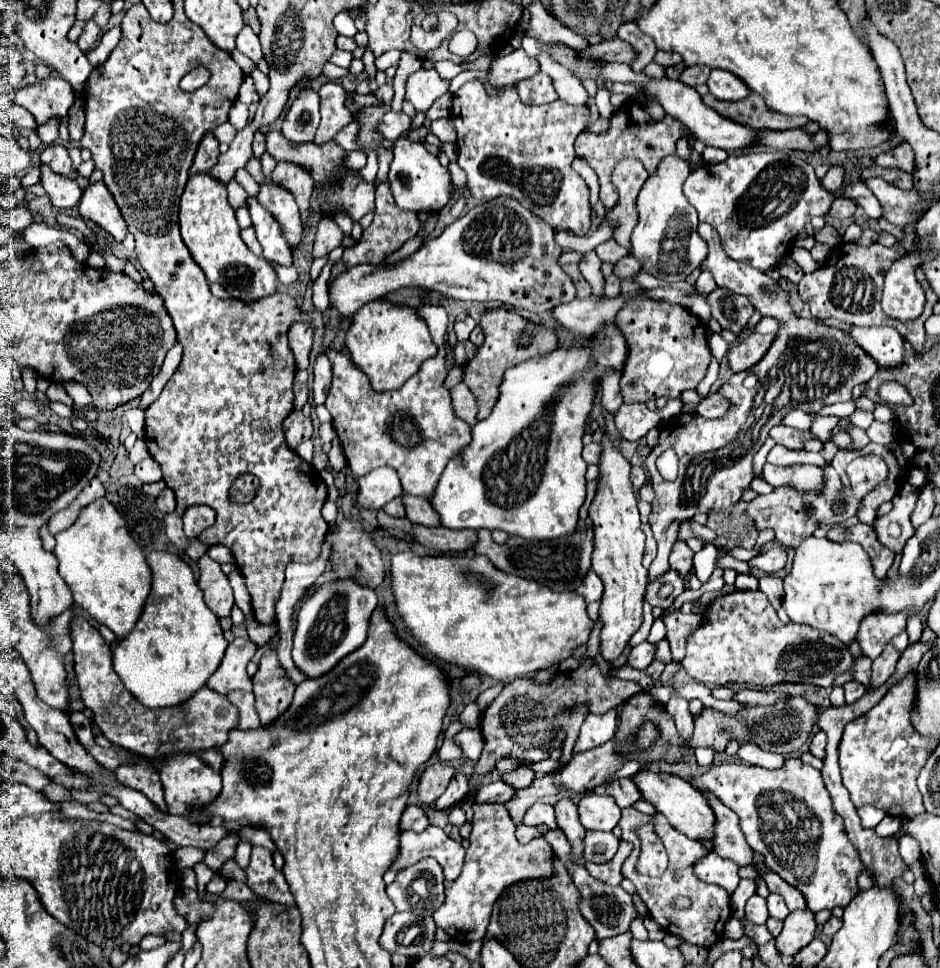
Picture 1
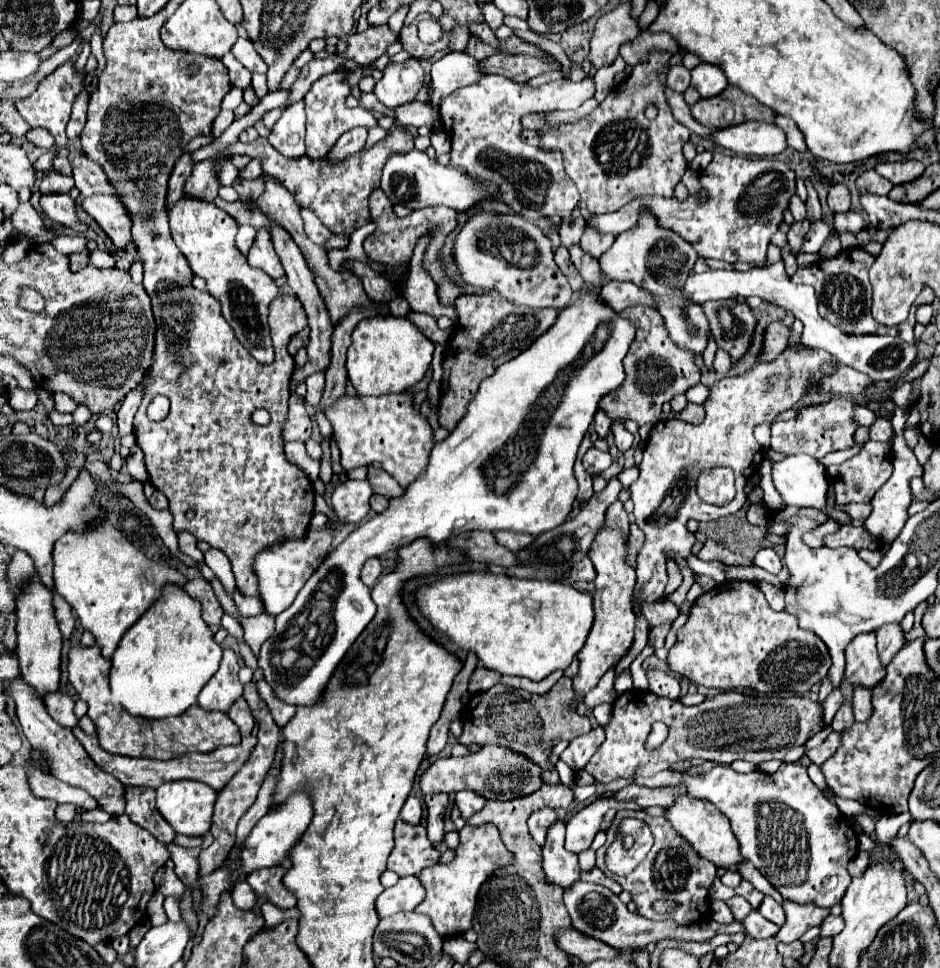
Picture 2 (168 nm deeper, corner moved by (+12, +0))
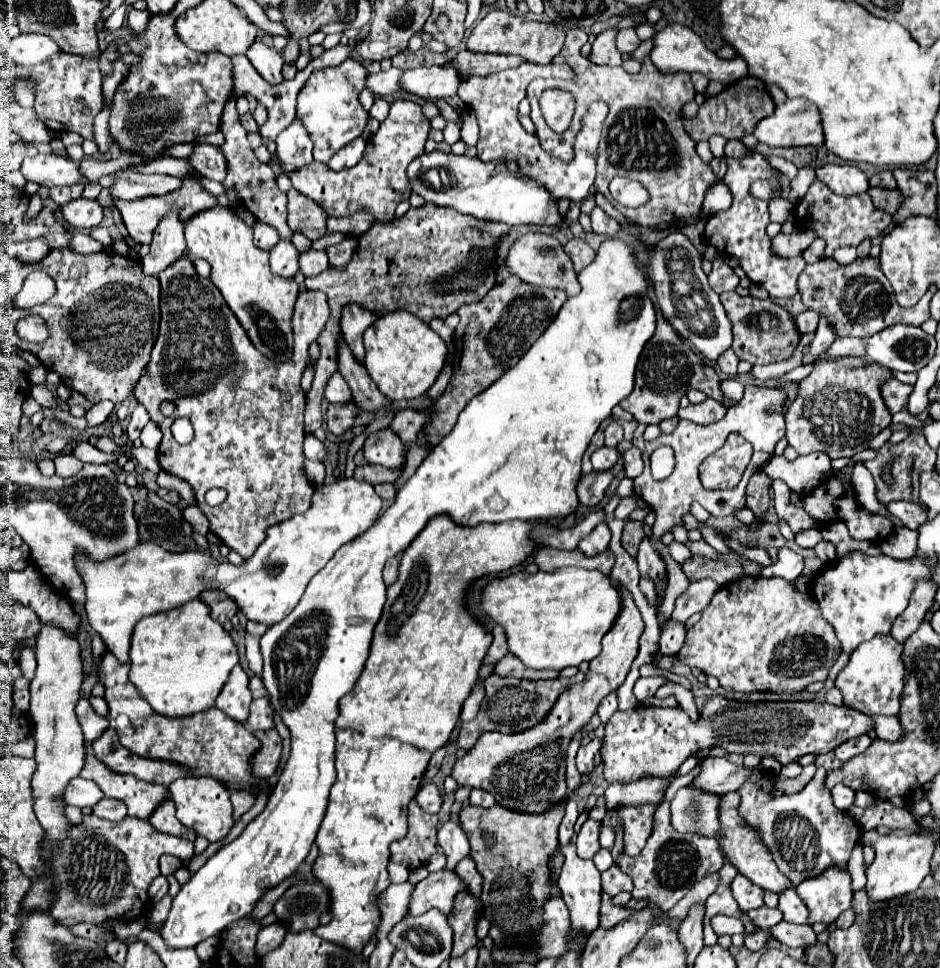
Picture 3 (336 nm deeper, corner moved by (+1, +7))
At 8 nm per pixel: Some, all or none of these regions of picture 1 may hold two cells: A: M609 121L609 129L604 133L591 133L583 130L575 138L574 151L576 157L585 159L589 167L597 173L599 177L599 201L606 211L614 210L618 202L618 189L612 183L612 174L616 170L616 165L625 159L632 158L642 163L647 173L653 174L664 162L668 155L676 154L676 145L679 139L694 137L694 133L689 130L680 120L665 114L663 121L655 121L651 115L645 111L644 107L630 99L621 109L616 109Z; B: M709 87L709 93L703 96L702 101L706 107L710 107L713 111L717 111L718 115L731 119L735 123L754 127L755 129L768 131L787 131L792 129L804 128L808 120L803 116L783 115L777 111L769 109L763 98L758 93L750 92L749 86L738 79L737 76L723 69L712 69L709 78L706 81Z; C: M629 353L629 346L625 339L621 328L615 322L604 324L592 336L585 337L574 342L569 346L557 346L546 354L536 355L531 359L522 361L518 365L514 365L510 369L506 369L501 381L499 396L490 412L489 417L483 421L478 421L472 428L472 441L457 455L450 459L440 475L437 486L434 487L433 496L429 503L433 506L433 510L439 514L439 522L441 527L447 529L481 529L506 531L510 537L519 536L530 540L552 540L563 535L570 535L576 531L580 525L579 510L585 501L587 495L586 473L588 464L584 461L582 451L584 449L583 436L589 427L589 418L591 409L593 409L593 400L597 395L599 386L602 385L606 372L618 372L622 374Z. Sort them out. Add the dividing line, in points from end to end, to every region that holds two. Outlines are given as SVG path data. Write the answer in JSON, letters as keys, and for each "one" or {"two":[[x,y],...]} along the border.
{"A":"one","B":{"two":[[709,92],[721,100],[729,101],[739,100],[750,94]]},"C":"one"}

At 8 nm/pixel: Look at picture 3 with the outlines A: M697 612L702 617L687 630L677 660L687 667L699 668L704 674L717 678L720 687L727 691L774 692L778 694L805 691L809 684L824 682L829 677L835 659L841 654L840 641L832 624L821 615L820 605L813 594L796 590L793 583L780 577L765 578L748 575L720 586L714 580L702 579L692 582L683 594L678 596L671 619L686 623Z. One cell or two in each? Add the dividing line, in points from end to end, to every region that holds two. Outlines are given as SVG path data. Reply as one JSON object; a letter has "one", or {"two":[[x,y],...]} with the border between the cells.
{"A":{"two":[[721,587],[711,597],[701,612]]}}

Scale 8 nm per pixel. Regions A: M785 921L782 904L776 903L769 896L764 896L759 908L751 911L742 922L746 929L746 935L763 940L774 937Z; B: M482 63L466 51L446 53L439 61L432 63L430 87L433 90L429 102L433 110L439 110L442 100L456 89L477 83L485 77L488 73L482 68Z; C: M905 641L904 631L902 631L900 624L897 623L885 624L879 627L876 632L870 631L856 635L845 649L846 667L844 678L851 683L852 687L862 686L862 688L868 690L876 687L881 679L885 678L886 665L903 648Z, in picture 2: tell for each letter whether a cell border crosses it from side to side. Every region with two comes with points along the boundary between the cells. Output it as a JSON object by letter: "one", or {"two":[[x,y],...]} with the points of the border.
{"A":{"two":[[756,911],[768,919],[780,927]]},"B":"one","C":{"two":[[876,632],[875,646],[878,659],[885,667]]}}

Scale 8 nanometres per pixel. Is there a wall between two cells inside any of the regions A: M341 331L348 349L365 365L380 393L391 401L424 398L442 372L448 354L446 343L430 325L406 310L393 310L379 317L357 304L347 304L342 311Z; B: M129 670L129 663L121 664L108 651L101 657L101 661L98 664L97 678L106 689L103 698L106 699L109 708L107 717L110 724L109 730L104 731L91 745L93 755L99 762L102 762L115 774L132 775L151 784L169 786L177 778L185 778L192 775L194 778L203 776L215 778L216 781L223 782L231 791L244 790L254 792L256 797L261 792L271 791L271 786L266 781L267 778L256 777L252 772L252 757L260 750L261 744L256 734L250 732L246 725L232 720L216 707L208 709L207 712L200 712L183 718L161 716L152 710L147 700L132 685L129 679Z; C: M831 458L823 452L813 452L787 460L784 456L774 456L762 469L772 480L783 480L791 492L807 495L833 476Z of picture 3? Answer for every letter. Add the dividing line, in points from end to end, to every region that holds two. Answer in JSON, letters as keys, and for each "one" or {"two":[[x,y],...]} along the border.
{"A":{"two":[[378,316],[362,334],[365,364]]},"B":{"two":[[110,727],[130,751],[142,757],[182,765],[191,774]]},"C":"one"}

